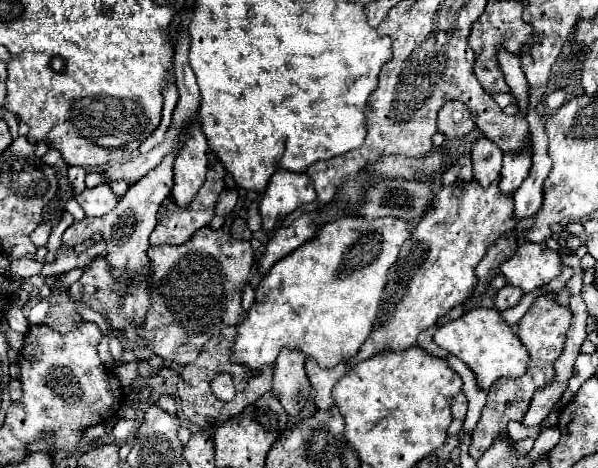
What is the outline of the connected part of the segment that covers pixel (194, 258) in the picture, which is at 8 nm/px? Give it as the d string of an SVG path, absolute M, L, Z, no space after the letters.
M202 227L182 245L150 247L148 257L154 269L154 293L142 329L152 353L164 361L192 363L210 337L216 337L226 325L238 325L246 319L240 299L254 265L250 241L234 239L226 231Z

